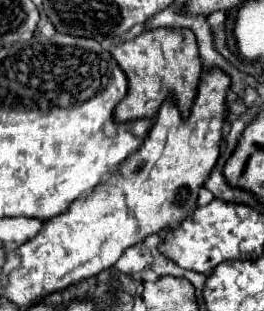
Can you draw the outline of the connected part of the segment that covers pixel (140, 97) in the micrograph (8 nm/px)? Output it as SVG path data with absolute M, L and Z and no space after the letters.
M150 29L120 45L112 45L110 53L114 59L118 59L118 65L122 67L122 71L126 71L130 83L128 95L116 107L116 119L128 121L154 117L160 103L168 95L174 95L178 99L178 109L182 111L182 115L188 115L198 79L202 75L202 59L198 55L198 45L190 29Z

